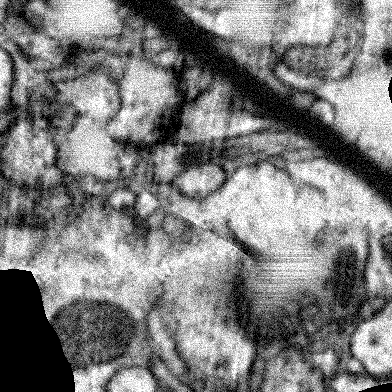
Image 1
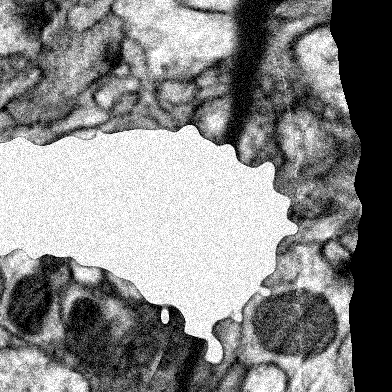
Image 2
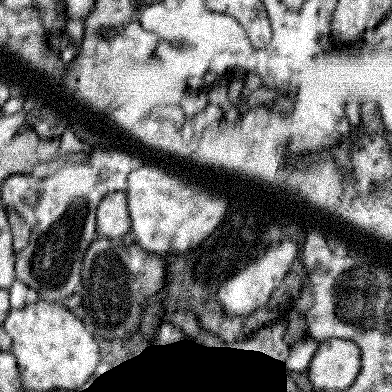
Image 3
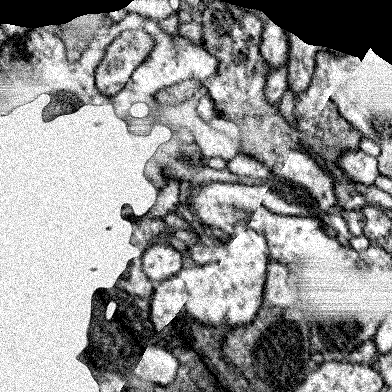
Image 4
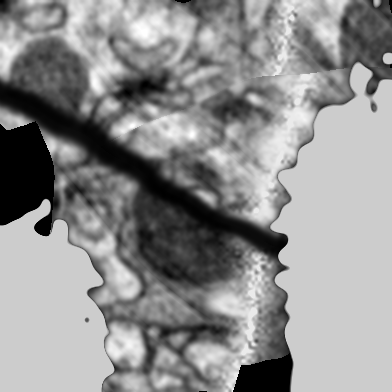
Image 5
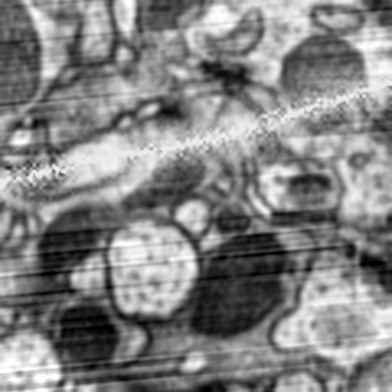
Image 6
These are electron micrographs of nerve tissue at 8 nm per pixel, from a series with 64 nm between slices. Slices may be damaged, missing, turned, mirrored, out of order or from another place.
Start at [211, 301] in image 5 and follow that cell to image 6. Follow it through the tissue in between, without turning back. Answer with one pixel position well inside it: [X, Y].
[194, 362]

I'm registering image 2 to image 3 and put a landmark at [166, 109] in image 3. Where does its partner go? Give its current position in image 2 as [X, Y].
[148, 95]

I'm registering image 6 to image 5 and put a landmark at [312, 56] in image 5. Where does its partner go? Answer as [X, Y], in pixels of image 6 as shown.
[68, 79]

